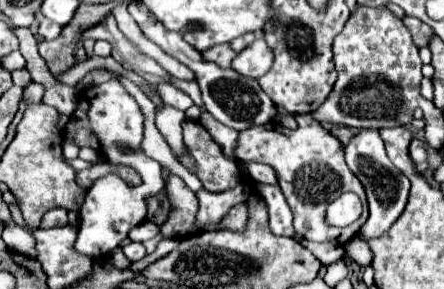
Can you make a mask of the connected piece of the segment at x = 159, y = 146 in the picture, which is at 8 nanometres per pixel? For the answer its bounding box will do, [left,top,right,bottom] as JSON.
[118,76,202,192]

